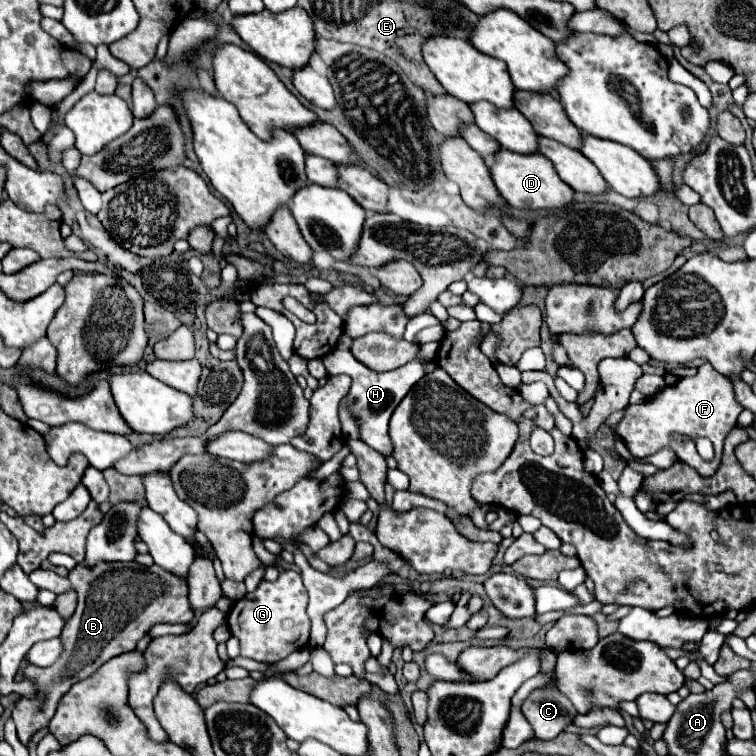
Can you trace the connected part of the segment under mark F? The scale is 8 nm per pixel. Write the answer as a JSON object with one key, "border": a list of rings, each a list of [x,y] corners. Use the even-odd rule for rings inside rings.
{"border":[[[706,362],[698,368],[694,376],[680,378],[674,386],[666,386],[662,392],[658,392],[656,396],[652,396],[650,400],[638,406],[628,406],[624,420],[618,422],[616,426],[616,434],[626,442],[626,448],[630,450],[634,458],[646,458],[664,448],[674,448],[678,460],[686,462],[696,472],[700,472],[700,476],[708,478],[720,466],[724,438],[736,426],[740,412],[742,412],[742,406],[734,396],[732,382]],[[672,432],[686,434],[688,440],[684,444],[674,444],[674,440],[668,436]],[[696,438],[708,438],[714,444],[714,450],[716,450],[714,460],[706,462],[698,456],[696,446],[694,446]]]}

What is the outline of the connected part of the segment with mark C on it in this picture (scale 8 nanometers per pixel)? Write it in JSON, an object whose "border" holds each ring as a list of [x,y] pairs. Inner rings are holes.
{"border":[[[534,690],[522,702],[522,714],[532,726],[536,738],[556,738],[574,718],[576,708],[560,690]]]}

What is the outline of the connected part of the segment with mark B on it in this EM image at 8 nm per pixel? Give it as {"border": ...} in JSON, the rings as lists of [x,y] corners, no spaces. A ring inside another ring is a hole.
{"border":[[[100,562],[92,568],[88,568],[88,564],[76,564],[76,568],[70,570],[68,580],[78,594],[78,606],[60,634],[64,652],[48,668],[24,668],[24,678],[36,680],[40,692],[32,700],[20,698],[12,712],[18,738],[24,746],[28,746],[30,738],[38,730],[50,724],[58,700],[70,690],[72,684],[92,676],[110,658],[132,652],[136,648],[136,642],[148,634],[152,624],[188,624],[194,618],[194,612],[188,604],[186,580],[172,576],[156,564],[150,568],[140,566],[138,562]]]}

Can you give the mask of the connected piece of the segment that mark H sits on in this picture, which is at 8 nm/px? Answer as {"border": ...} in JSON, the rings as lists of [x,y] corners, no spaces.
{"border":[[[332,350],[328,356],[322,358],[326,370],[330,376],[334,374],[348,374],[352,378],[352,388],[350,388],[350,408],[356,424],[360,426],[360,440],[364,440],[368,446],[374,450],[382,452],[384,456],[392,454],[392,442],[388,438],[388,420],[394,412],[394,408],[400,404],[400,400],[408,394],[408,390],[424,376],[424,368],[420,360],[412,360],[404,364],[398,370],[390,372],[376,372],[358,362],[352,352],[348,350]]]}

